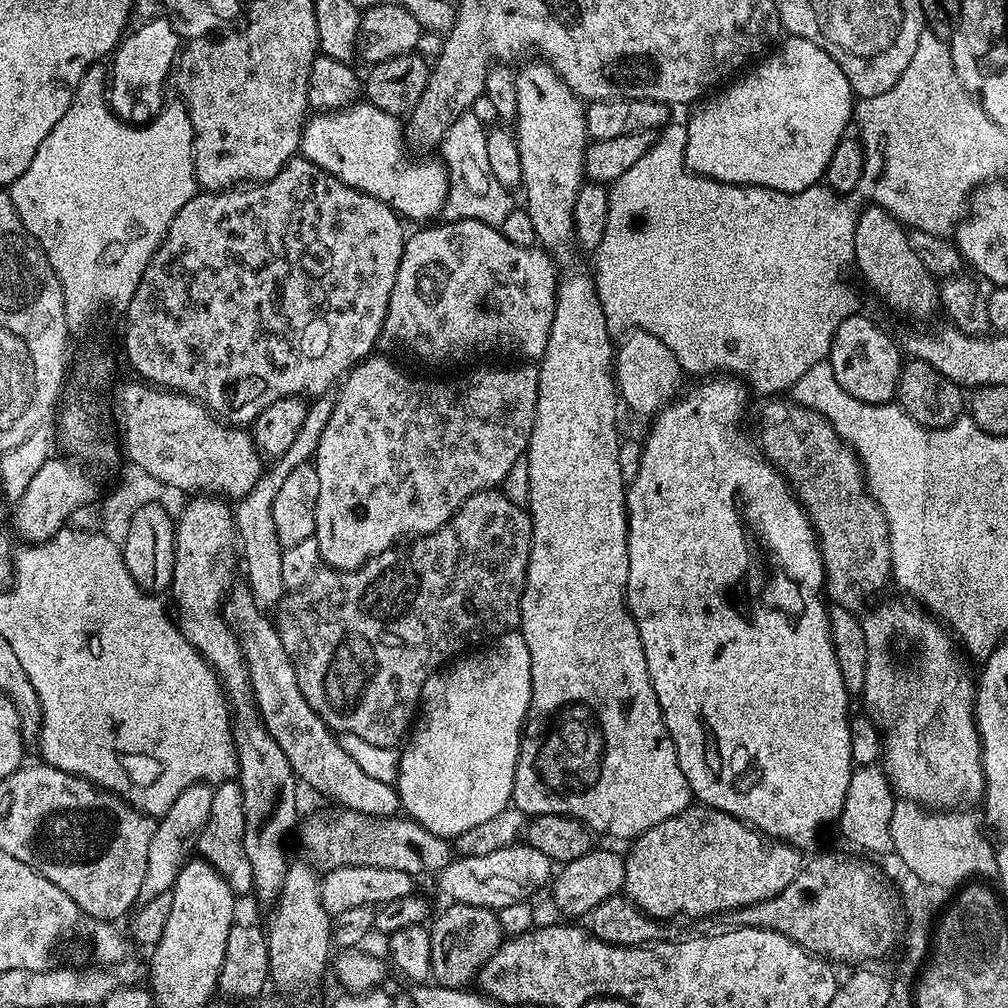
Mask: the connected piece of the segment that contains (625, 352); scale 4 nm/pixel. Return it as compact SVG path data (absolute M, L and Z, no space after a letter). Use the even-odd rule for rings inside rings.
M632 330L619 341L614 352L614 375L619 399L632 412L640 416L651 417L660 411L665 404L671 403L681 395L680 383L686 379L686 373L681 368L678 358L654 334L646 334Z

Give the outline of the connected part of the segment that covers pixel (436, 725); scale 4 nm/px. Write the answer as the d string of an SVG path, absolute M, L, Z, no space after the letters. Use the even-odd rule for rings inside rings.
M518 630L506 632L491 646L484 646L473 652L476 652L473 656L464 654L453 659L447 665L446 671L440 674L445 674L445 676L433 675L423 684L421 700L418 705L419 712L405 741L404 747L406 746L406 748L403 747L400 752L400 768L396 789L403 811L425 829L445 838L454 838L460 833L465 833L471 827L478 826L479 823L486 822L489 818L494 818L500 810L509 807L512 799L513 782L516 777L517 758L520 753L520 733L524 727L524 719L528 713L530 694L532 693L532 687L530 686L530 650L526 650L526 638L522 638L522 634Z

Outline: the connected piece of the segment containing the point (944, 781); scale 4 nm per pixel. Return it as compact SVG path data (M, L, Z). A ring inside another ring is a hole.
M896 600L893 604L880 604L867 617L863 617L864 633L866 634L866 646L868 647L868 657L866 658L866 682L862 693L864 700L863 711L869 720L876 725L882 737L882 767L889 784L892 785L897 797L912 800L929 810L960 810L965 806L972 806L975 802L983 801L984 798L984 767L980 761L980 731L976 729L976 684L974 676L968 673L968 668L964 665L965 657L958 647L957 641L953 639L947 628L929 614L925 609L919 606L913 606L911 603L903 604L902 601ZM901 636L904 640L909 640L916 647L916 661L909 668L895 668L892 660L888 657L888 647L891 646L892 640Z

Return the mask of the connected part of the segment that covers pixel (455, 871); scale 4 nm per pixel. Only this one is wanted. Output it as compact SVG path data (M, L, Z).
M520 842L510 848L494 850L494 854L486 854L482 858L454 858L448 866L439 872L436 880L438 880L441 890L448 896L447 899L455 903L478 905L483 908L498 910L502 906L514 906L514 902L531 901L532 895L544 883L544 887L549 883L553 872L554 862L550 858L546 858L546 854L542 854L542 850L534 850L528 844Z

